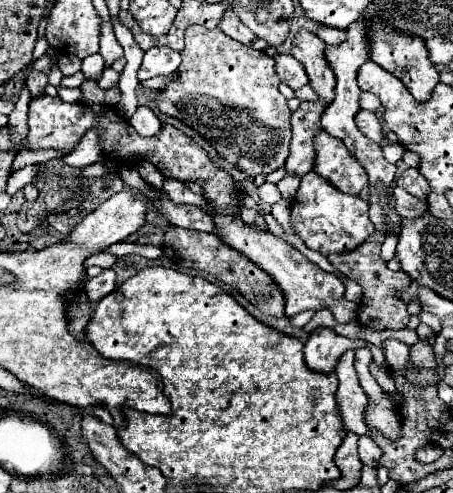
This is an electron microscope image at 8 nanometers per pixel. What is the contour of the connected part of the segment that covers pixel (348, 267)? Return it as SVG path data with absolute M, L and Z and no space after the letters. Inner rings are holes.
M363 243L351 253L329 255L327 259L331 261L331 265L337 271L351 277L355 283L359 283L363 287L363 303L357 309L357 321L363 327L373 327L373 329L379 329L379 331L383 331L383 329L405 329L407 327L409 317L411 317L409 311L407 311L407 305L401 299L397 299L395 295L391 295L391 291L407 287L411 283L411 279L403 271L389 271L387 269L387 265L381 261L381 245Z

